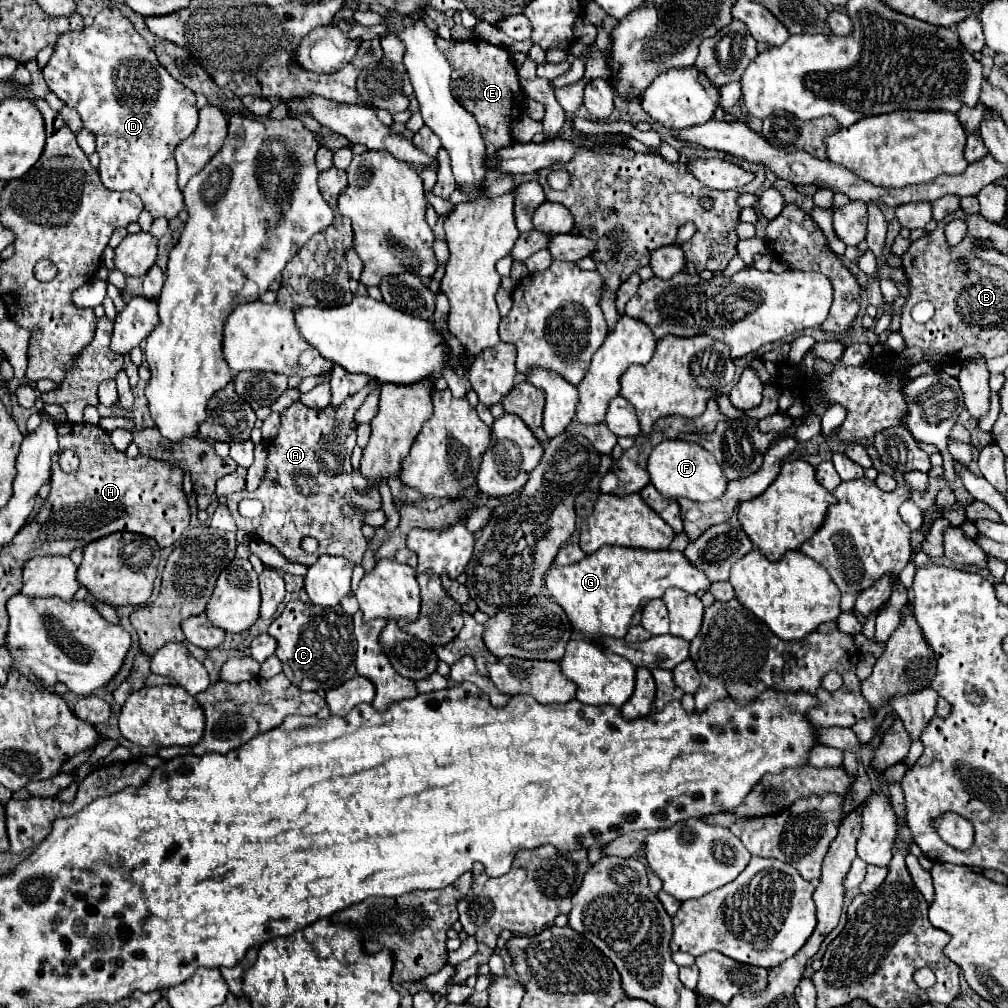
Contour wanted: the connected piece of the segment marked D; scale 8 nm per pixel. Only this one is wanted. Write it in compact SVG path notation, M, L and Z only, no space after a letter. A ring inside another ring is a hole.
M107 7L107 9L103 9L101 13L97 13L95 23L93 23L91 27L83 27L83 31L75 31L75 33L67 33L67 35L61 35L61 37L59 37L59 43L57 43L57 47L55 47L55 53L51 55L49 63L45 65L43 75L45 75L45 81L47 81L49 89L51 89L67 107L77 109L77 113L79 113L81 119L83 119L83 125L95 133L95 137L97 137L97 153L99 153L99 157L101 157L101 165L99 165L101 183L103 183L107 189L133 191L133 193L137 193L137 195L141 197L141 201L145 203L145 207L147 207L147 211L151 213L153 219L157 219L157 217L175 219L175 217L181 213L181 209L183 209L183 195L181 195L181 191L179 191L179 187L177 187L177 167L175 167L173 151L175 151L175 147L177 147L183 139L187 139L187 137L195 131L195 127L197 127L195 93L193 93L191 89L183 87L183 83L179 83L177 79L173 79L173 77L161 67L161 63L157 61L157 57L155 57L151 45L135 31L133 23L131 23L117 7Z

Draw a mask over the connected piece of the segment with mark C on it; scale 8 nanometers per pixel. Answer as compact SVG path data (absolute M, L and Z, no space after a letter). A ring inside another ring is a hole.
M289 601L283 613L267 631L277 641L275 655L283 663L283 673L301 691L335 689L355 677L355 635L353 617L341 607L319 607L303 601Z

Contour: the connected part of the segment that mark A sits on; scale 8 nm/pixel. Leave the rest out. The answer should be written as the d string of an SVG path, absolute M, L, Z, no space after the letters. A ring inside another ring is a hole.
M369 383L359 395L345 399L341 407L327 407L315 411L303 407L299 401L281 413L281 427L275 439L267 445L267 473L261 485L253 493L233 493L227 497L227 507L237 523L249 537L273 545L285 559L293 563L313 565L321 555L341 555L351 563L359 565L363 553L367 551L367 539L361 533L363 517L345 519L341 507L345 503L357 503L363 511L379 509L379 491L355 491L351 485L351 451L355 447L355 427L353 415L369 395L375 385ZM241 499L259 499L263 503L263 513L257 519L245 519L237 511ZM311 535L319 541L319 549L307 555L301 549L301 539Z

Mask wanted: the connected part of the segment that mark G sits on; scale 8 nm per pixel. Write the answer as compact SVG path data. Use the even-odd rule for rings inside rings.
M606 545L579 563L567 567L553 565L547 573L545 585L581 635L589 639L591 635L611 635L621 639L633 625L639 625L643 607L651 599L663 597L669 587L697 593L711 583L707 583L703 573L691 567L679 551L631 551Z

